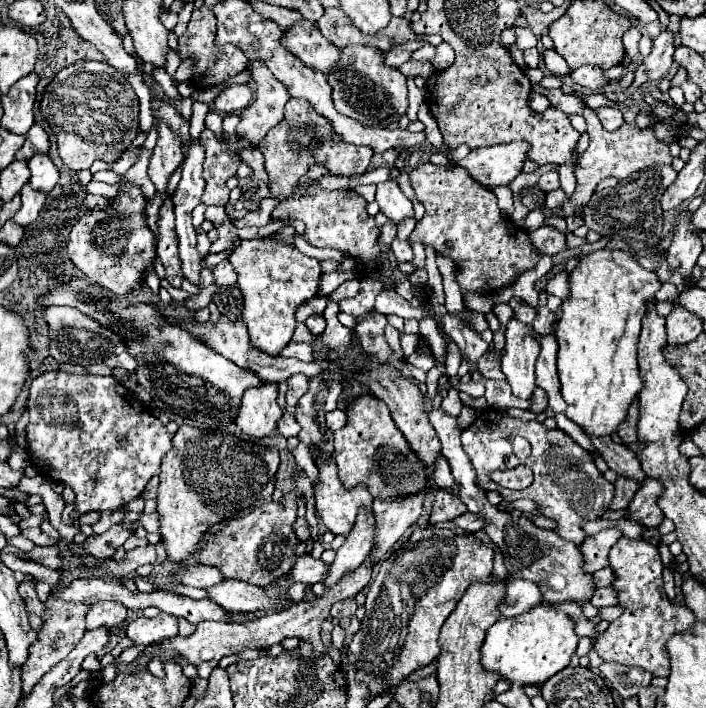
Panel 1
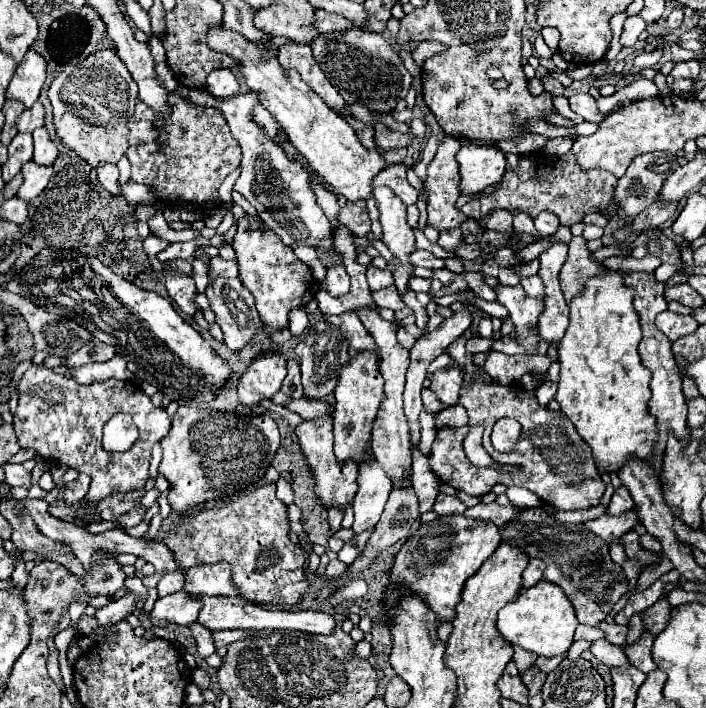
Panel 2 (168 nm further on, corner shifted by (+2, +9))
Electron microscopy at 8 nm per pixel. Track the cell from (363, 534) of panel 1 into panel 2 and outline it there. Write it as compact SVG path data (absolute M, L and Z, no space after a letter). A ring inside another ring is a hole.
M378 463L372 465L360 465L360 475L358 475L358 493L352 501L352 509L354 509L354 523L352 523L352 531L358 537L360 533L374 529L382 509L388 501L392 483L390 479L384 475L382 467Z

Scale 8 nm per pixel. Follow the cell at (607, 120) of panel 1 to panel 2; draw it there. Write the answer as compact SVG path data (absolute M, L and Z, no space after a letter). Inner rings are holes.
M574 93L570 99L570 109L578 115L582 115L586 121L590 123L602 123L604 121L604 113L596 107L596 101L592 95L588 93Z

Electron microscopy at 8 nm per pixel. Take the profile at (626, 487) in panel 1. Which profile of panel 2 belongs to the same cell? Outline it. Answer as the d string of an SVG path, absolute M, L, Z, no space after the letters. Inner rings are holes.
M622 485L622 487L618 487L618 489L614 491L612 501L610 501L610 505L608 505L608 513L610 513L610 515L620 515L620 513L624 513L624 511L628 511L628 509L632 509L632 507L634 507L634 501L632 501L632 497L630 497L630 491Z

